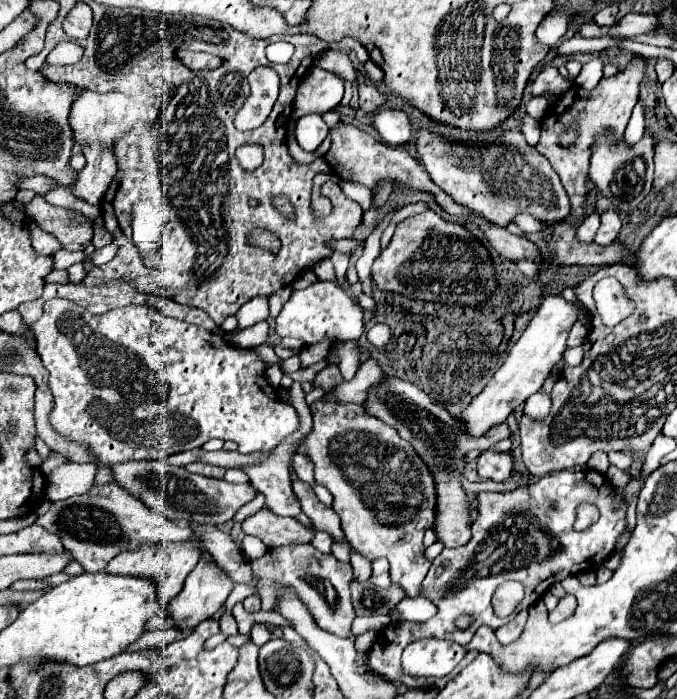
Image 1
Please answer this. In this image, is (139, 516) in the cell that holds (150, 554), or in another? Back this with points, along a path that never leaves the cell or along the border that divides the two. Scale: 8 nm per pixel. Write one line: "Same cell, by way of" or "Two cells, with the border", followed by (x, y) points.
Two cells, with the border (105, 570), (109, 561), (112, 561), (119, 553), (138, 549), (144, 544), (190, 540), (194, 534)

